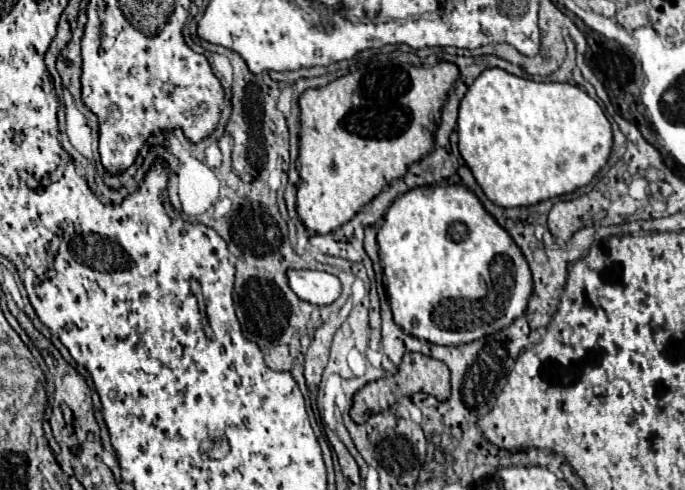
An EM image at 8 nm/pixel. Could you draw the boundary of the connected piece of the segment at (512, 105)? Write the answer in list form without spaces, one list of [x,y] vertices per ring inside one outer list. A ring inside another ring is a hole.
[[[488,68],[470,84],[460,102],[458,148],[488,200],[502,208],[532,206],[586,186],[610,156],[612,128],[598,102],[574,84],[534,82]]]

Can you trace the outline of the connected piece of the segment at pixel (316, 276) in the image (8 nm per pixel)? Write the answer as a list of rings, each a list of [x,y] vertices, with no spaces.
[[[286,270],[292,292],[310,304],[326,306],[340,296],[340,280],[328,272]]]

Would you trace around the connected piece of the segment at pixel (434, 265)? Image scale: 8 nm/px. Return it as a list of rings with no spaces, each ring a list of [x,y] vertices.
[[[454,184],[454,186],[420,186],[420,188],[414,188],[414,190],[400,194],[390,204],[390,208],[384,216],[384,224],[378,230],[378,250],[380,250],[380,262],[382,262],[382,270],[384,270],[384,286],[386,286],[386,292],[388,292],[388,302],[390,302],[392,314],[394,314],[394,322],[406,334],[412,334],[420,340],[428,340],[432,344],[456,346],[456,344],[474,342],[482,336],[490,336],[490,334],[494,334],[502,328],[510,326],[512,320],[516,320],[520,314],[524,314],[528,298],[532,294],[532,274],[530,274],[530,268],[528,268],[524,254],[520,252],[516,242],[510,238],[510,234],[502,226],[498,226],[498,222],[484,210],[482,202],[466,186],[460,186],[460,184]]]

